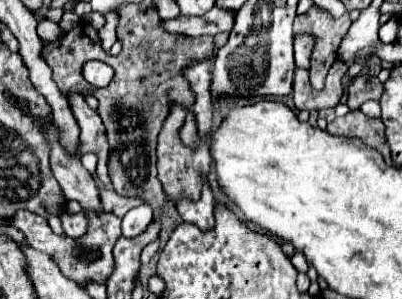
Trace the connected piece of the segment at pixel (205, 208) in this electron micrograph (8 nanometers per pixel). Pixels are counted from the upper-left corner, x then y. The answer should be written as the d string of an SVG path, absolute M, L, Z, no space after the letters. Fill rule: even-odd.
M205 178L203 180L203 188L201 188L201 198L199 200L189 200L189 198L179 198L175 202L175 208L179 212L179 216L185 220L185 222L191 222L195 226L199 226L201 230L209 230L213 228L215 224L215 218L213 218L213 206L215 200L213 200L213 192L211 192L211 186L209 186L209 180Z

